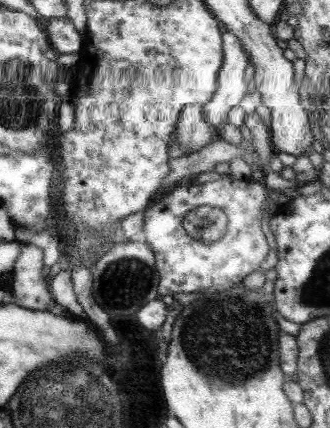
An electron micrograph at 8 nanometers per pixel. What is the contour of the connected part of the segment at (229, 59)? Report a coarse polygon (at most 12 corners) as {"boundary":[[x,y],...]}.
{"boundary":[[222,34],[217,88],[202,105],[213,136],[247,94],[249,57],[242,42]]}

